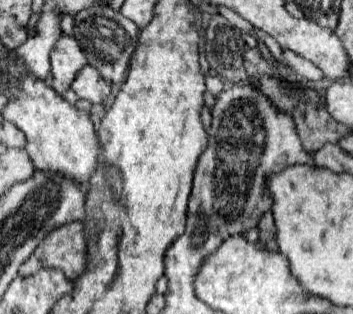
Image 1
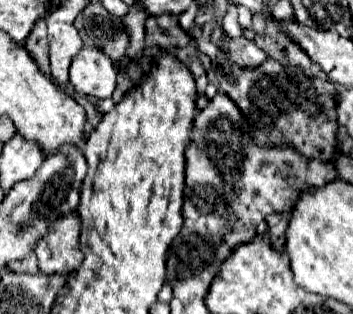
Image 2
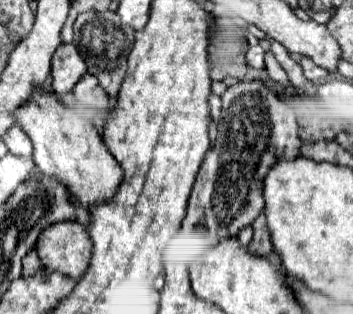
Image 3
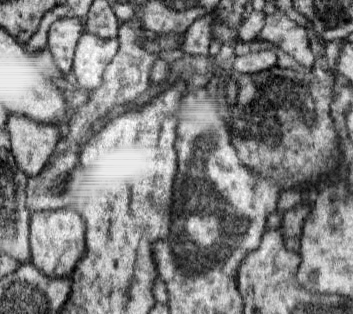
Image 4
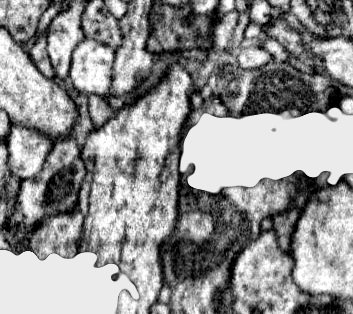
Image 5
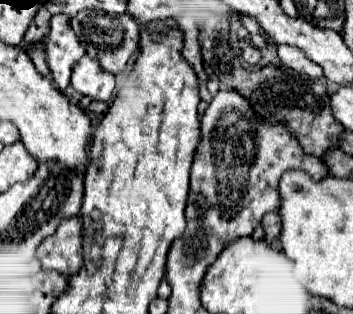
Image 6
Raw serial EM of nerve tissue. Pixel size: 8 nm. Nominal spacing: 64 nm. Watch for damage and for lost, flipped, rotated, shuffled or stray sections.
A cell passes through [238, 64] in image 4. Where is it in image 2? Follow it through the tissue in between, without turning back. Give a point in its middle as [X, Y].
[253, 56]

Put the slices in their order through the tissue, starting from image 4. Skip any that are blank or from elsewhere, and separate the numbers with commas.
4, 5, 2, 6, 1, 3

